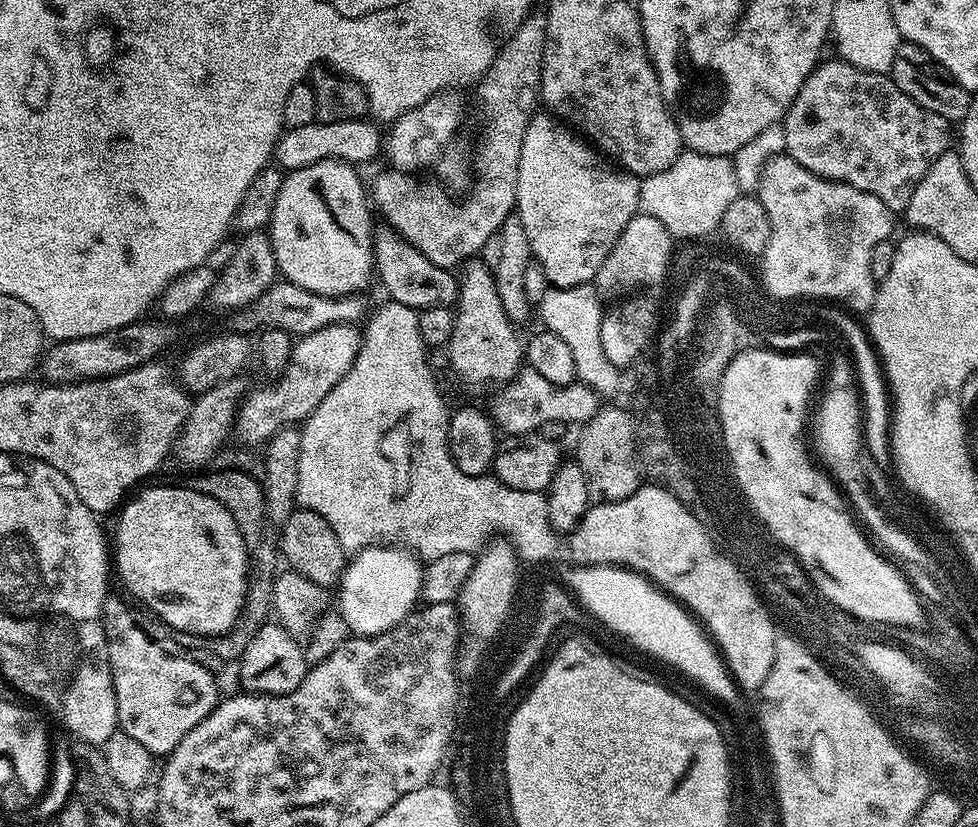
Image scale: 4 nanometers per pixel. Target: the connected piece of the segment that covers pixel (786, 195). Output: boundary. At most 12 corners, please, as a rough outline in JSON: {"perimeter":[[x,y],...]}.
{"perimeter":[[776,155],[758,198],[767,280],[867,314],[874,194]]}

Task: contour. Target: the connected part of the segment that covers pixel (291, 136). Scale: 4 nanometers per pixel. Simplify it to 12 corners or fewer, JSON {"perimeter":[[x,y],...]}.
{"perimeter":[[371,119],[287,129],[276,141],[285,173],[323,160],[361,166],[382,152]]}

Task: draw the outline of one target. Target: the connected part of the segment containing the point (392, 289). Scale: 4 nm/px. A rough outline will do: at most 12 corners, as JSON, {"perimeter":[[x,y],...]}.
{"perimeter":[[394,229],[372,234],[374,276],[417,310],[455,305],[458,280]]}

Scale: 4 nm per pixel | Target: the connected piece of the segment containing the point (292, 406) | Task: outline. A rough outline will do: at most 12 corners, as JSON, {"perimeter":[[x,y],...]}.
{"perimeter":[[361,329],[301,336],[273,384],[247,393],[235,439],[263,446],[342,382]]}

